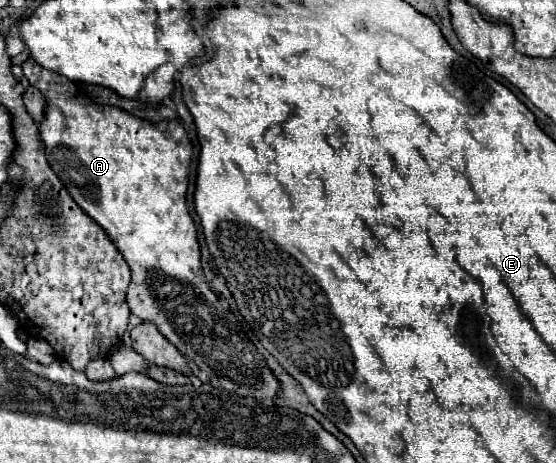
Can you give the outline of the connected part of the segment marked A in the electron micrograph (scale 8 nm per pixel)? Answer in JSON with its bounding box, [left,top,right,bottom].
[22,58,280,400]

